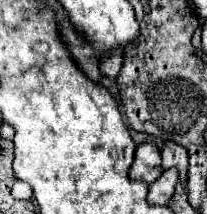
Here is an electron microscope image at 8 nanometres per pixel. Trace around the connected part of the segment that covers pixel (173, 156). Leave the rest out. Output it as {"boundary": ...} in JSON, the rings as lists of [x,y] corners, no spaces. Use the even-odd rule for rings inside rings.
{"boundary":[[[165,142],[161,148],[161,158],[163,158],[163,168],[177,168],[179,170],[179,180],[187,180],[187,152],[179,144]]]}

